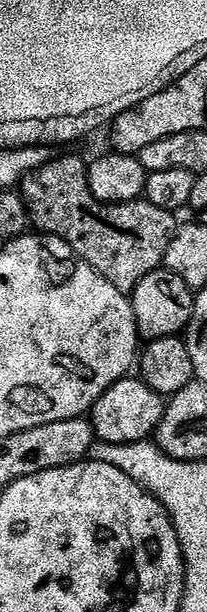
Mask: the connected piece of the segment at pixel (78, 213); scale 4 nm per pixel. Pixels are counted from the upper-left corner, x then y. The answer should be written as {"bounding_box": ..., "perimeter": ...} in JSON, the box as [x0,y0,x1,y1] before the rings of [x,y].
{"bounding_box":[20,154,176,292],"perimeter":[[[70,154],[67,158],[55,156],[50,163],[32,171],[20,183],[22,201],[25,202],[29,221],[35,231],[48,234],[51,238],[59,238],[68,243],[79,258],[83,258],[100,276],[104,276],[117,290],[132,292],[148,272],[159,269],[165,263],[168,244],[174,239],[176,229],[175,215],[164,208],[156,208],[156,204],[139,200],[124,204],[104,204],[92,196],[92,188],[88,188],[86,175],[87,159],[77,158]]]}

